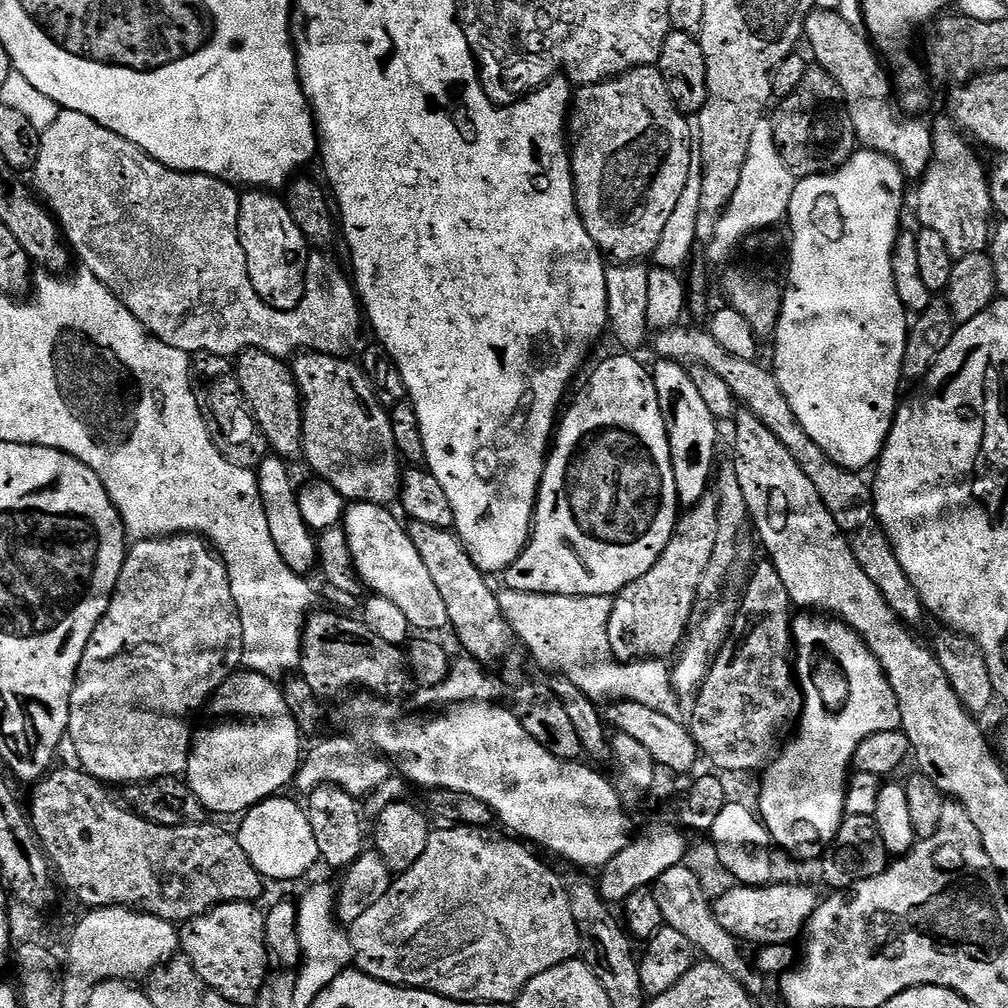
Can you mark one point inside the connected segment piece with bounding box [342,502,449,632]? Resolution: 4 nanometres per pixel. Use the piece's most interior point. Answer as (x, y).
(384, 557)

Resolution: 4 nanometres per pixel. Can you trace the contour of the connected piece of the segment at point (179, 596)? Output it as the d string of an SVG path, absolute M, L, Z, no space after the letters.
M181 534L158 540L138 540L129 547L124 557L124 570L120 575L120 582L112 602L102 622L94 630L90 642L86 646L86 654L82 654L82 662L76 688L72 692L70 702L70 718L68 719L68 736L76 743L76 752L80 755L79 767L91 776L109 786L131 786L143 784L150 780L160 780L163 776L179 777L187 773L188 759L192 753L194 731L192 719L196 712L205 711L206 705L215 696L216 691L243 665L244 662L244 618L240 615L232 579L223 559L210 547L203 536Z

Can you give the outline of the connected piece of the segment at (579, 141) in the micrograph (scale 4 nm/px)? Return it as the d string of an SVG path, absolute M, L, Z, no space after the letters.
M641 66L623 72L621 76L614 76L611 80L604 80L601 84L585 84L575 93L570 105L570 155L572 158L572 176L576 179L576 205L580 210L580 217L584 219L586 230L590 238L594 238L605 257L613 256L617 265L639 264L647 261L653 255L662 241L663 231L670 221L670 216L678 208L678 202L683 191L690 185L694 176L694 136L688 133L689 117L676 107L672 101L670 90L664 81L664 74L656 66Z

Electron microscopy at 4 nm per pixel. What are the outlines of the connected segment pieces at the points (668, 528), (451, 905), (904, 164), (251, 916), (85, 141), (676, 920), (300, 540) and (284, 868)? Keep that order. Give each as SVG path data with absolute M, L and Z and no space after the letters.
M620 354L604 360L592 372L584 393L567 405L562 419L558 424L558 431L554 436L554 443L550 448L550 455L544 465L544 480L540 483L540 494L536 501L536 515L532 526L532 534L528 547L502 573L503 582L507 587L516 591L528 591L534 594L558 594L559 596L610 596L615 597L630 582L642 578L658 562L658 558L672 541L676 529L676 522L682 512L682 505L678 498L678 482L674 476L672 465L672 451L668 441L668 423L664 420L662 406L658 402L658 390L652 381L652 373L643 368L632 354Z
M440 826L433 831L430 842L426 846L422 858L410 866L410 870L399 873L393 879L390 890L379 902L368 909L350 925L352 955L359 971L368 976L378 978L387 984L398 984L402 988L421 988L424 992L433 992L447 1000L457 1000L465 1006L472 1004L508 1004L511 1005L520 996L520 992L538 974L546 974L546 970L554 970L554 966L562 966L567 960L577 959L582 952L582 937L578 923L578 912L572 909L572 900L560 881L560 876L552 868L547 868L527 843L516 838L491 836L491 831L482 828L465 828L463 826Z
M813 10L804 27L804 35L806 44L812 47L811 59L816 59L828 71L829 78L836 80L832 82L848 105L848 116L854 122L859 147L892 157L904 171L905 177L923 177L933 158L933 129L927 128L920 118L906 118L897 101L896 104L892 101L888 76L880 69L879 58L872 53L873 45L869 37L846 22L836 10Z
M243 900L233 904L220 904L206 914L196 916L192 920L185 920L179 925L180 946L183 955L194 966L194 970L203 980L220 992L230 1002L238 1006L255 1005L258 994L264 985L264 979L270 975L268 959L270 953L267 948L266 926L264 925L265 913L256 909L255 903Z
M63 110L58 114L54 126L43 129L42 150L38 154L34 175L36 175L35 191L39 193L48 211L58 221L63 238L70 245L71 251L78 258L80 255L84 262L83 267L87 271L93 272L123 302L130 310L130 314L134 314L134 318L138 318L138 322L142 322L144 329L162 342L166 342L166 346L174 346L174 350L182 350L189 354L207 354L229 358L239 357L240 353L248 352L251 348L259 348L266 354L281 358L292 358L306 352L321 352L327 356L344 358L349 355L348 351L359 342L362 305L349 273L343 267L332 268L332 261L328 264L328 280L324 280L324 292L316 296L316 300L305 299L295 312L279 312L278 309L271 308L260 297L258 290L254 290L254 282L250 278L250 270L248 269L246 250L242 250L240 231L238 230L241 193L224 180L213 176L204 176L201 172L176 172L147 156L138 146L134 146L126 138L106 130L106 126L102 126L94 118L90 118L86 114Z
M687 863L674 866L670 870L666 870L666 874L662 874L662 878L658 878L655 882L654 891L658 898L658 906L662 909L665 925L678 930L678 934L682 934L687 941L691 942L695 951L703 959L713 960L728 974L738 978L738 982L742 982L742 986L748 991L749 996L759 998L764 992L765 977L753 967L749 957L747 960L740 953L741 941L731 936L726 930L722 930L716 917L713 901L710 896L708 900L707 894L704 893L703 882L696 877L695 870L688 867Z
M269 454L260 461L260 505L266 510L270 534L274 537L274 546L278 546L278 554L282 554L282 562L286 562L286 566L290 566L290 570L294 570L299 576L307 577L308 572L317 571L320 549L317 537L308 527L306 518L302 518L297 485L292 485L292 476L284 464L287 463L275 454Z
M277 794L264 800L261 804L256 804L243 813L238 831L238 839L242 850L246 850L246 858L260 872L265 881L271 880L296 880L299 876L304 876L320 860L318 850L318 838L314 838L314 826L310 824L310 818L303 807L300 808L292 800L287 800L287 795Z

